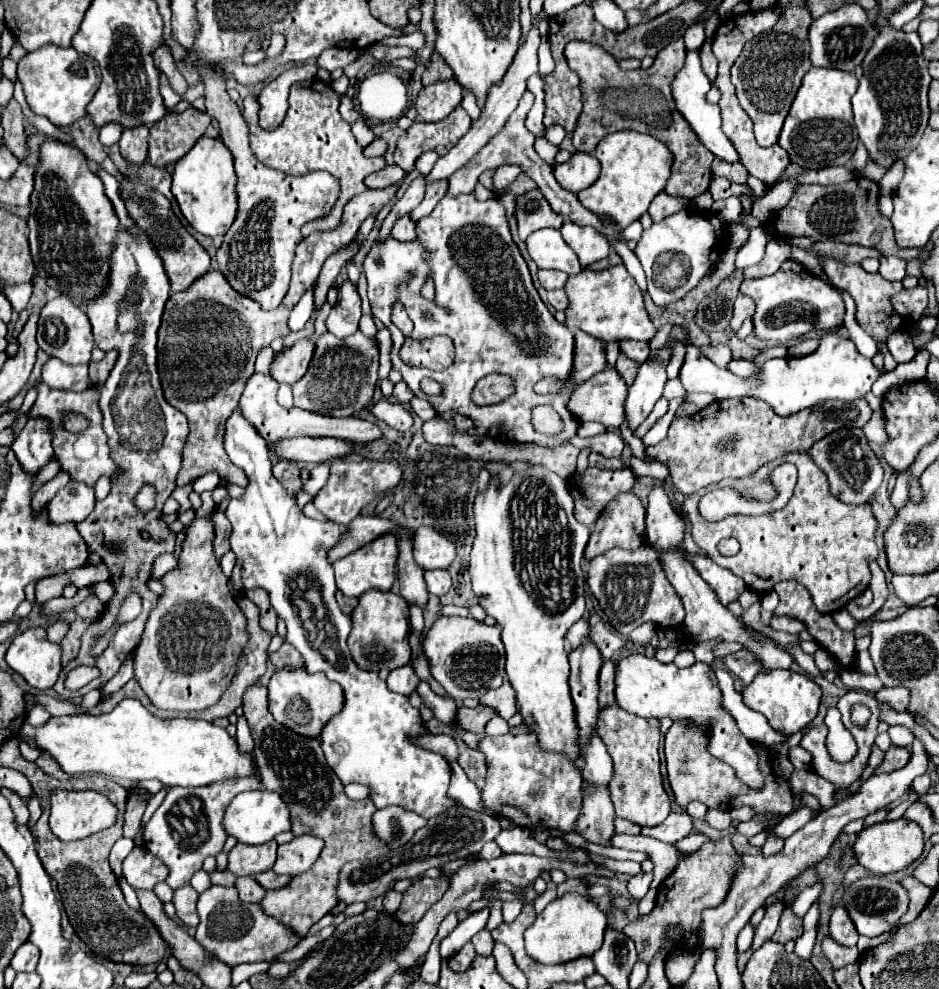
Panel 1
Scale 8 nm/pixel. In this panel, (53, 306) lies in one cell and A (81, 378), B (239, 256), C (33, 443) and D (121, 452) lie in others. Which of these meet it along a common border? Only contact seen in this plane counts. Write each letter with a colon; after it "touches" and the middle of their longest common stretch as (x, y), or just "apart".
A: touches (67, 362)
B: apart
C: apart
D: touches (89, 324)

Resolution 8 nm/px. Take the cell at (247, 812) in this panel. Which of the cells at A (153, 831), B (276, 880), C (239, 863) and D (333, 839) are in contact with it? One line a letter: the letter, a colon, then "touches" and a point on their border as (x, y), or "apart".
A: touches (230, 802)
B: apart
C: touches (255, 844)
D: touches (284, 802)

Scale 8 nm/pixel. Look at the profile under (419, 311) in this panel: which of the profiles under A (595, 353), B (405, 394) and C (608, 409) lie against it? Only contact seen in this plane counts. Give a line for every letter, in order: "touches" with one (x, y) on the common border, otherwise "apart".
A: touches (572, 359)
B: touches (408, 387)
C: touches (568, 407)

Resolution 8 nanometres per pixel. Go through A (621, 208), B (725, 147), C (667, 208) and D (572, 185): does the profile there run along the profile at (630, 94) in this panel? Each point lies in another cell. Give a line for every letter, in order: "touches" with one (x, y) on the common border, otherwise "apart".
A: touches (648, 134)
B: touches (683, 114)
C: touches (677, 195)
D: touches (585, 152)

